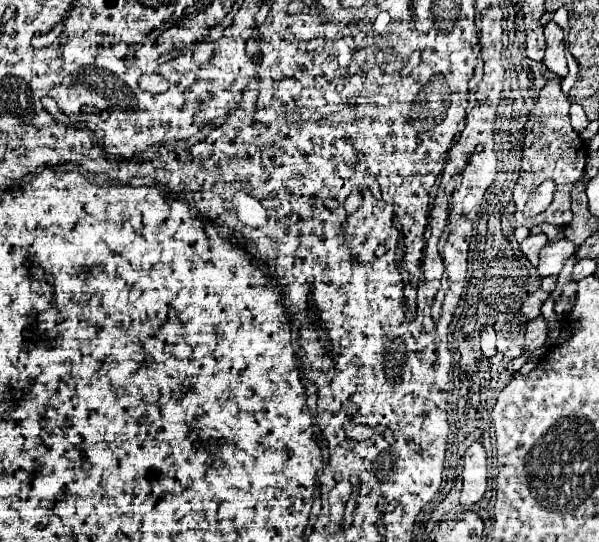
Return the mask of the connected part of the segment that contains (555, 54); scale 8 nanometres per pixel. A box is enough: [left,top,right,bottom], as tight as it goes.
[542,21,568,77]

